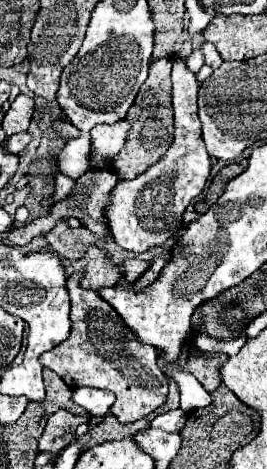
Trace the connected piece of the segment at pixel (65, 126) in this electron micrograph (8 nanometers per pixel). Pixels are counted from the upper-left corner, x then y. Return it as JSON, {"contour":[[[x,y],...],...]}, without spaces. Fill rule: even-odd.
{"contour":[[[55,119],[53,121],[53,129],[57,131],[57,135],[65,141],[73,139],[73,137],[81,137],[81,131],[77,127],[73,127],[69,121],[63,121],[63,119]]]}

